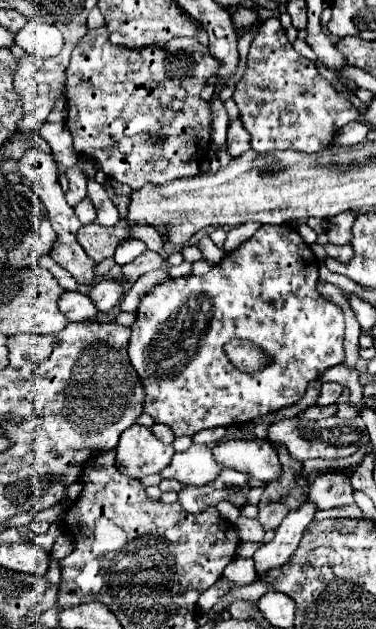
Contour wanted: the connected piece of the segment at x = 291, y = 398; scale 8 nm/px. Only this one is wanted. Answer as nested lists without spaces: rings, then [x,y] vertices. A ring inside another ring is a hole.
[[[263,224],[237,250],[225,254],[225,258],[219,264],[215,264],[207,274],[203,276],[183,276],[183,278],[167,280],[167,282],[155,286],[139,304],[137,320],[131,326],[133,334],[131,334],[131,342],[129,342],[131,364],[135,366],[137,374],[141,376],[141,382],[145,386],[145,412],[151,414],[155,418],[155,422],[167,424],[175,432],[175,436],[183,436],[183,434],[193,436],[193,434],[197,434],[199,430],[205,430],[205,428],[245,424],[245,422],[249,422],[253,418],[259,418],[259,416],[263,416],[267,412],[281,410],[285,406],[295,404],[305,394],[305,388],[307,388],[307,384],[311,380],[319,378],[327,368],[337,366],[337,364],[343,362],[343,310],[337,304],[325,300],[317,292],[317,280],[319,280],[319,260],[315,258],[313,250],[303,242],[299,232],[295,228],[291,228],[289,224],[279,224],[279,226]],[[233,338],[245,338],[245,340],[255,342],[257,346],[261,346],[273,358],[271,364],[265,370],[261,370],[259,374],[243,374],[243,372],[239,372],[235,366],[231,366],[231,362],[223,354],[225,342],[229,342]]]

